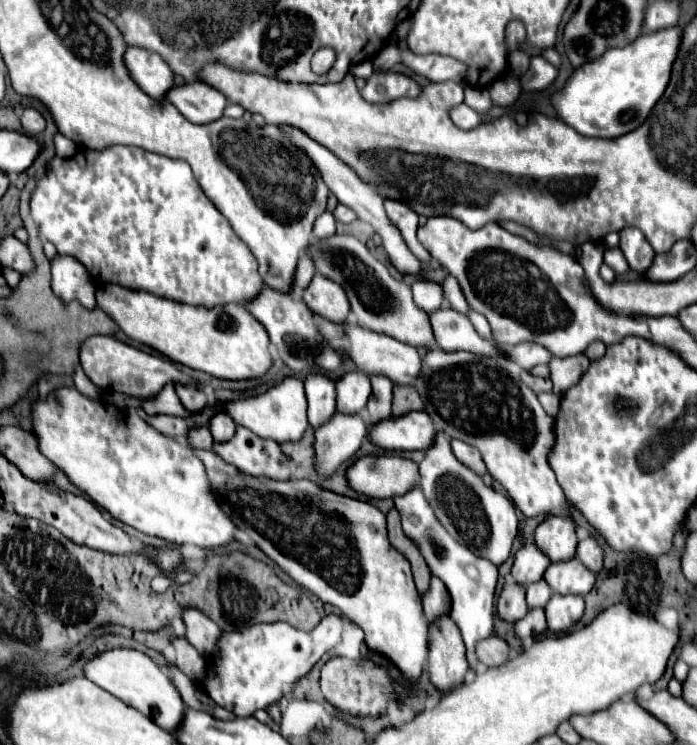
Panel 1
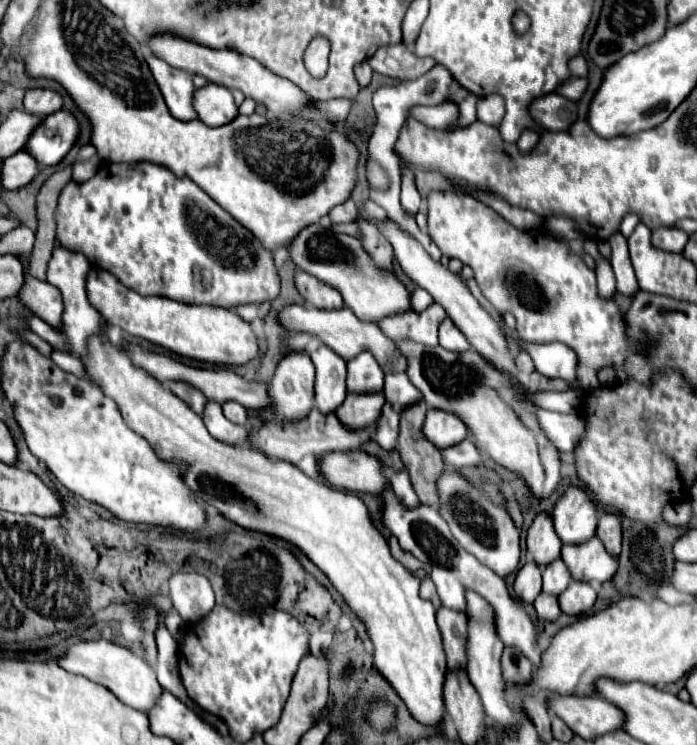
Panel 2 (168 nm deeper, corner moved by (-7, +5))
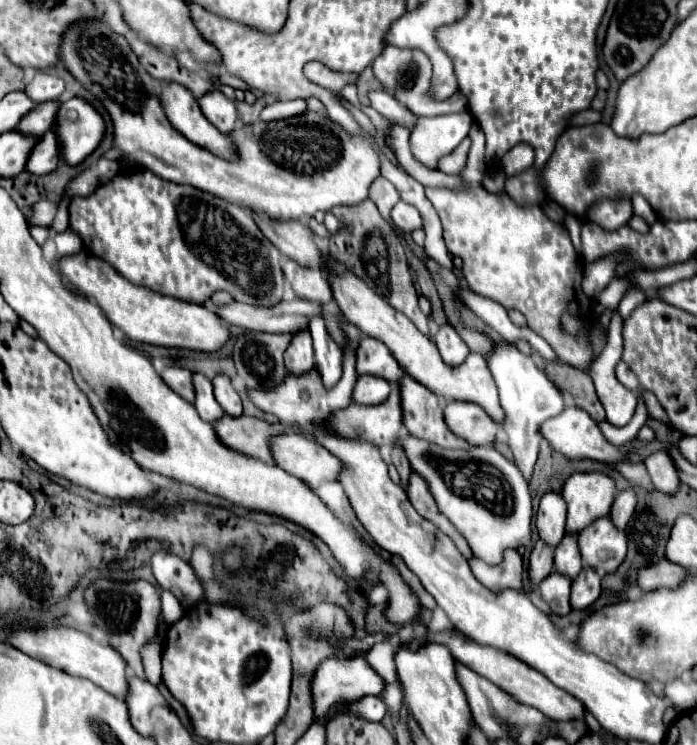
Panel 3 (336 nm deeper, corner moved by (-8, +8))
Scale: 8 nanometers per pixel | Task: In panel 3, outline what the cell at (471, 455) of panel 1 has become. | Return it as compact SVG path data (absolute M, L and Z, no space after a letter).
M401 377L397 381L399 397L401 397L401 413L403 425L407 431L419 439L427 439L433 445L443 449L469 449L471 445L459 437L455 437L445 421L443 421L443 401L427 391L421 383L411 377Z

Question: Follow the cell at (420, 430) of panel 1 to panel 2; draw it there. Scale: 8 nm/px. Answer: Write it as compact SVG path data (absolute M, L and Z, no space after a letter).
M430 408L426 414L424 434L438 450L444 450L468 438L470 430L466 430L466 424L458 420L456 414L446 414L442 410Z

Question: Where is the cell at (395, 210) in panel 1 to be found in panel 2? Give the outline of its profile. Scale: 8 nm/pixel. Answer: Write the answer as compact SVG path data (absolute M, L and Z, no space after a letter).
M404 168L402 172L402 194L400 194L400 200L402 200L402 206L408 214L416 214L420 210L420 194L418 194L418 188L416 188L416 180L414 180L414 174Z

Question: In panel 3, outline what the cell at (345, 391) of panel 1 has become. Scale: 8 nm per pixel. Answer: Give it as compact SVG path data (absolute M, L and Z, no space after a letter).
M367 335L361 337L355 353L357 353L355 367L357 367L359 377L373 375L373 377L381 377L389 383L395 383L395 379L399 379L399 375L403 375L403 371L399 371L399 363L395 363L395 357L377 339L371 339Z

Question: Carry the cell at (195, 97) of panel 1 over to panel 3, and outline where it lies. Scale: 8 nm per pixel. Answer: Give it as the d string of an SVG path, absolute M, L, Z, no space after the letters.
M213 87L199 99L199 107L203 115L225 135L235 129L237 123L237 103L229 99L219 87Z

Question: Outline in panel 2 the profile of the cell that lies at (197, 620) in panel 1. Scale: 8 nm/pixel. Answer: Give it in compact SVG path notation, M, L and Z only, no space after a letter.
M178 572L170 576L168 584L172 604L188 624L202 620L214 608L212 586L202 574Z

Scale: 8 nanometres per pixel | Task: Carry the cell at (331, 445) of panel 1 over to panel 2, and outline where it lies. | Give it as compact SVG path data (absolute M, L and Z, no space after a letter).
M382 392L378 394L346 394L346 400L336 410L338 418L350 428L364 428L378 420L386 398Z

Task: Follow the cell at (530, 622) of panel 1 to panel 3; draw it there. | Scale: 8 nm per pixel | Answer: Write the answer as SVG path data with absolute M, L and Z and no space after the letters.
M551 573L547 579L543 579L543 583L539 585L539 593L541 593L541 599L549 605L551 613L567 615L571 611L569 587L571 587L571 579L565 579L559 573Z

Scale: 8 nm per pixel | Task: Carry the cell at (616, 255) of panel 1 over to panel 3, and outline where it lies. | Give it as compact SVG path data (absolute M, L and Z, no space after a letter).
M629 287L627 289L627 293L623 295L623 299L621 299L621 303L619 303L619 307L617 307L617 311L619 311L619 315L625 319L641 301L645 299L645 293L639 289L639 287Z

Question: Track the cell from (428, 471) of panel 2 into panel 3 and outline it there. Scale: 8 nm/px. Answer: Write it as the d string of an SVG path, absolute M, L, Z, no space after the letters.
M411 471L409 475L409 483L407 483L407 495L413 503L413 507L419 511L419 515L423 515L425 519L431 519L441 531L445 531L447 535L451 535L451 539L455 539L455 545L459 547L459 551L465 555L465 557L471 557L471 549L465 541L465 537L455 529L455 525L439 511L437 503L435 503L435 497L427 485L427 481L417 473L417 471Z

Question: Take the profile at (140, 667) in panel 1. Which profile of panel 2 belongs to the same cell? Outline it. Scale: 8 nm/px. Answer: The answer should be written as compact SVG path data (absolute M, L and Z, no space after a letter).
M80 640L72 644L64 654L58 656L58 666L62 666L70 674L84 676L88 680L94 680L96 684L106 686L118 700L124 704L130 704L136 710L148 712L150 706L156 702L156 698L162 694L162 686L156 680L154 670L148 666L144 658L134 656L128 648L118 646L114 642L106 640Z

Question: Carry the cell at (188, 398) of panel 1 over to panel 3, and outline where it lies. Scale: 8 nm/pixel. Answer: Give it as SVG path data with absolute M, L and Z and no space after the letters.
M167 367L165 371L161 371L163 381L183 399L187 399L189 403L195 401L195 389L193 389L193 373L181 367Z

